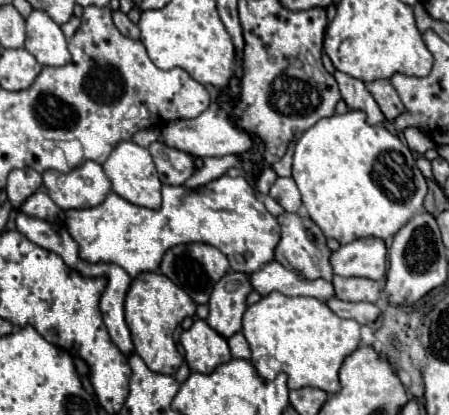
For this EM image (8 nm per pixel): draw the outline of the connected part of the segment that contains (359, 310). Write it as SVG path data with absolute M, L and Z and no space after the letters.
M332 297L332 299L326 301L326 305L328 305L338 317L354 319L354 321L358 321L360 325L372 323L372 321L380 315L380 307L378 307L378 305L372 305L372 303L344 303L344 301Z

